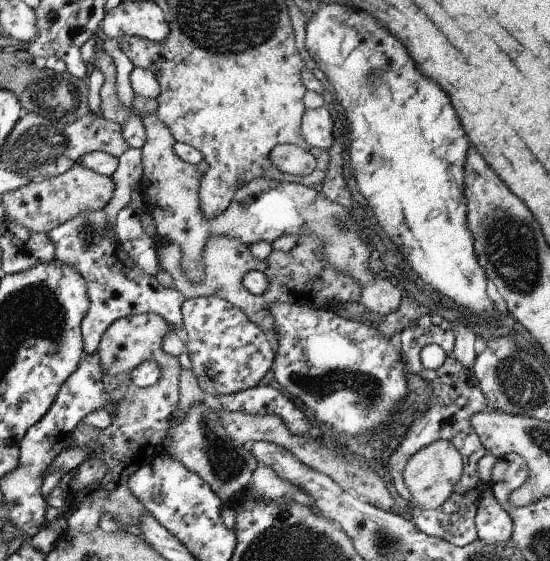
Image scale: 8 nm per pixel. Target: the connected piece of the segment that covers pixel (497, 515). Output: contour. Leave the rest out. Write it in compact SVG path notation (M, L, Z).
M489 486L485 487L482 497L479 497L475 526L477 539L482 545L500 545L512 537L512 519L496 501Z

